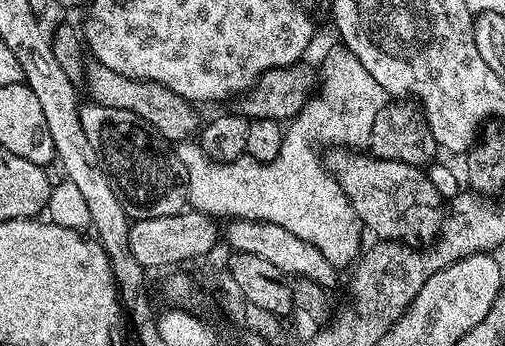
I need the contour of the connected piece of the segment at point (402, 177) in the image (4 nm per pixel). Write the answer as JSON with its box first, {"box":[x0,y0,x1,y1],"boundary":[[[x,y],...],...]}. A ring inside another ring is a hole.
{"box":[325,148,443,244],"boundary":[[[335,148],[325,161],[326,167],[337,177],[341,189],[352,204],[362,225],[377,236],[379,240],[395,240],[402,243],[417,244],[419,240],[430,241],[436,237],[440,228],[440,210],[443,197],[436,186],[430,182],[428,175],[418,166],[409,165],[392,159],[381,159],[372,154],[363,155],[345,148]]]}

